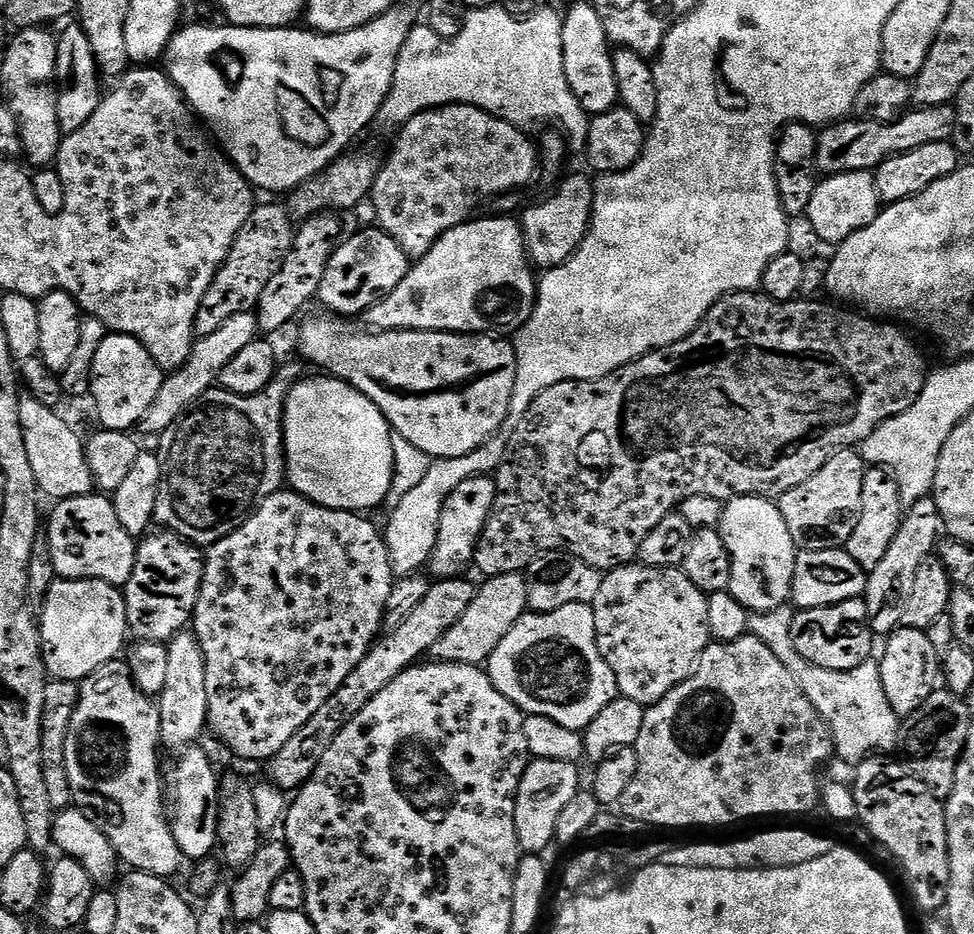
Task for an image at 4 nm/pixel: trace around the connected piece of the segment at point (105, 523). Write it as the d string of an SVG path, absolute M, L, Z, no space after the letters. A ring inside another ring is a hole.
M104 494L75 496L59 501L53 508L56 509L52 517L46 520L46 539L57 577L61 580L101 580L117 586L127 584L130 574L134 574L137 541L122 530L122 522L118 522L118 514L114 514L111 499Z

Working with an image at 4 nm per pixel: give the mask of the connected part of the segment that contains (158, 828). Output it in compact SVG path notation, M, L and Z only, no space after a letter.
M120 658L106 662L106 666L98 666L94 674L79 681L79 686L80 697L72 709L64 747L64 761L72 787L77 793L93 792L104 799L96 804L100 813L94 816L95 824L104 832L119 859L125 865L128 863L129 869L172 878L182 865L182 857L166 815L166 784L162 779L162 760L160 764L160 756L156 753L162 748L160 709L153 697L138 690L127 663Z

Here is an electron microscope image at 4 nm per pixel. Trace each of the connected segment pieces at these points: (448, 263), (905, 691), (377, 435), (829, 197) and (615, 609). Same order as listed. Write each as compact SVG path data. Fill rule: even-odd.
M488 214L485 220L480 219L473 218L467 224L459 224L450 230L446 230L446 234L442 234L442 238L438 238L438 242L434 242L434 246L430 246L428 253L419 257L409 267L406 278L402 278L402 282L398 282L398 286L394 286L394 290L390 290L390 294L386 298L382 298L375 306L368 309L366 313L367 327L377 332L398 332L400 330L458 332L461 334L508 334L504 332L515 334L519 332L520 327L527 322L530 314L536 309L536 289L538 287L538 276L534 271L532 261L528 258L528 247L524 245L524 230L508 214Z
M898 627L884 644L884 654L878 660L883 690L891 709L903 718L913 713L934 690L934 682L937 683L942 672L942 658L925 629Z
M316 374L313 380L301 378L293 384L292 389L288 391L288 401L284 403L284 466L286 469L286 480L290 485L291 491L297 492L298 495L320 504L323 508L333 508L343 512L358 512L361 514L371 513L371 508L376 508L381 503L387 501L390 494L390 486L394 478L394 446L392 445L393 431L392 427L386 422L382 410L366 398L354 386L350 386L345 380L338 380L334 376L327 374Z
M843 172L833 176L824 176L817 183L814 198L810 198L810 206L806 223L816 231L820 240L831 246L839 246L850 234L858 234L882 211L882 201L876 189L876 178L872 172Z
M633 562L625 564L623 568L616 568L613 572L605 575L602 587L598 590L598 598L594 598L591 606L594 614L594 630L596 631L598 650L602 654L602 658L606 658L606 666L610 666L610 670L614 670L616 690L619 695L630 698L639 704L651 706L657 704L662 698L666 698L666 694L670 694L670 690L674 690L674 686L686 682L686 678L692 676L692 672L700 663L700 655L708 649L712 635L710 618L706 614L708 597L709 593L698 590L698 586L694 586L694 582L690 582L690 578L680 568L651 568L645 564Z

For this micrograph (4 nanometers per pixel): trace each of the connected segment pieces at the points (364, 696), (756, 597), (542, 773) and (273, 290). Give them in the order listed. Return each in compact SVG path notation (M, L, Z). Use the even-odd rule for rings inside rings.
M437 579L429 587L426 598L422 598L422 602L418 602L418 607L410 613L410 618L406 618L398 630L384 632L377 639L366 658L362 658L362 662L350 670L346 682L342 682L342 686L338 686L338 690L334 690L334 694L330 694L330 698L326 698L326 702L322 702L322 706L318 706L318 710L314 710L308 721L290 737L290 742L286 742L286 746L282 746L282 750L278 750L278 754L267 761L267 779L271 783L277 784L285 794L299 790L316 772L326 750L330 750L334 738L344 729L346 722L350 722L350 718L354 718L354 714L358 714L358 710L362 710L362 706L366 706L366 702L384 690L398 674L431 653L442 634L446 634L446 630L450 630L450 626L454 626L454 622L466 614L470 602L474 602L477 585L464 579Z
M734 496L723 505L718 530L726 542L726 550L732 559L732 573L730 574L730 586L728 587L728 591L732 593L732 596L738 598L738 602L742 602L742 606L748 609L749 612L769 612L782 604L789 603L792 594L792 579L794 578L794 562L796 561L798 549L794 538L790 538L790 530L786 527L786 518L782 518L779 503L767 500L764 496Z
M533 759L522 774L514 806L514 826L518 830L520 847L525 853L544 854L548 847L553 847L558 817L570 798L574 798L574 794L582 788L578 769L576 764L570 762Z
M321 214L312 216L299 225L292 241L292 249L286 254L278 274L274 274L270 282L266 282L266 290L262 290L262 298L254 309L256 326L261 333L272 334L268 332L276 332L279 328L286 327L296 315L299 317L305 311L303 308L311 300L317 299L322 274L326 274L332 249L342 236L340 220L341 217L336 214Z

